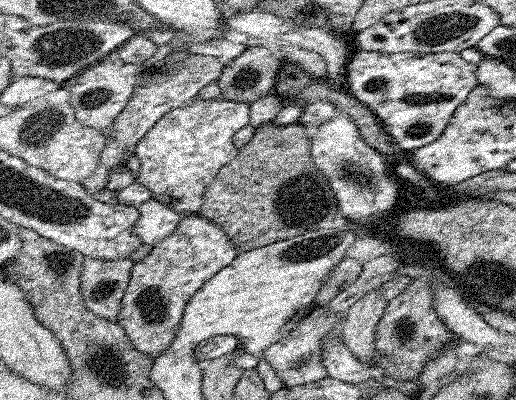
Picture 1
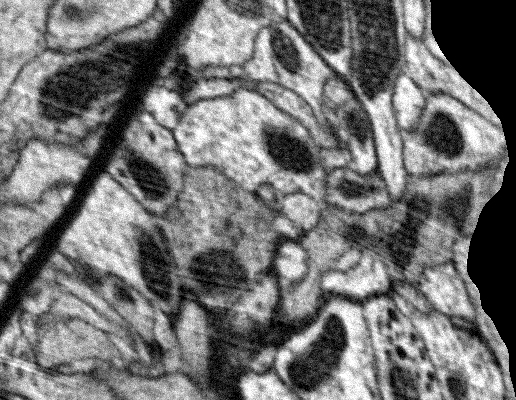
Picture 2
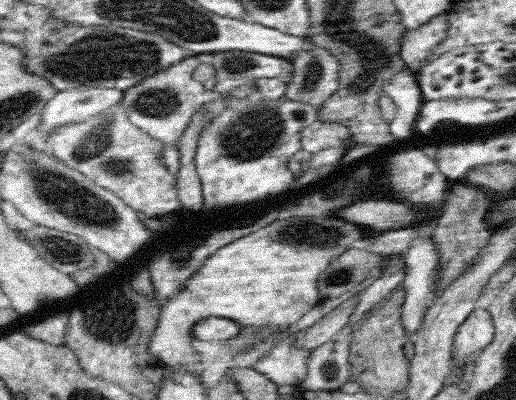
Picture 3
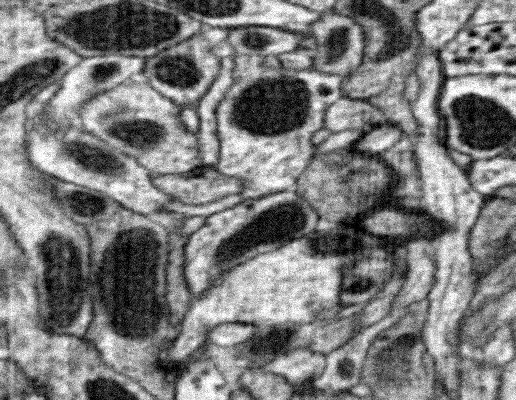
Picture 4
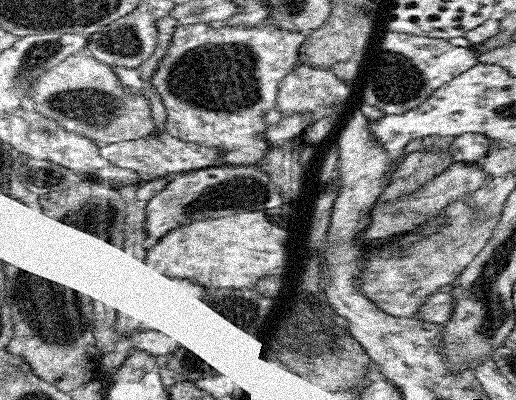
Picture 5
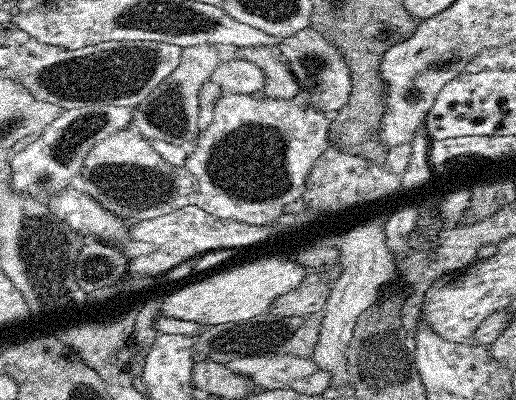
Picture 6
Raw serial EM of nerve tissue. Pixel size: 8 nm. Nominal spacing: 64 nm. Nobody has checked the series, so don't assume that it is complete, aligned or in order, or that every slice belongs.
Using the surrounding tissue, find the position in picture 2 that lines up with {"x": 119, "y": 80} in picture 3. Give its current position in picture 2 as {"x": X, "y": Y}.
{"x": 294, "y": 15}

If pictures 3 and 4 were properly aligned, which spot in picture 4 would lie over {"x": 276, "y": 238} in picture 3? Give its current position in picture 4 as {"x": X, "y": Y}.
{"x": 308, "y": 251}

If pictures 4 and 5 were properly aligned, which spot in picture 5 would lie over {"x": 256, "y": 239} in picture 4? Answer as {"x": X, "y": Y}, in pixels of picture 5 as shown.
{"x": 217, "y": 205}

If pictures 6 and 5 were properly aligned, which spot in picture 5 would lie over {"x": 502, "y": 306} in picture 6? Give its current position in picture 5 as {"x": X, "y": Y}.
{"x": 458, "y": 282}

